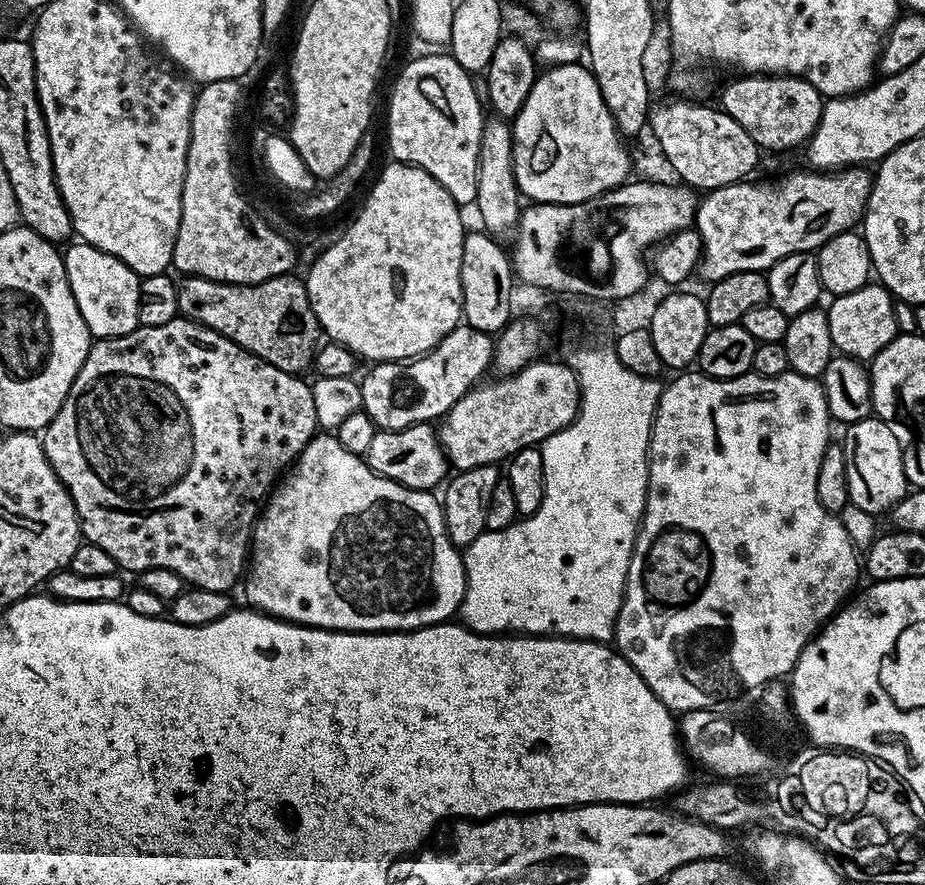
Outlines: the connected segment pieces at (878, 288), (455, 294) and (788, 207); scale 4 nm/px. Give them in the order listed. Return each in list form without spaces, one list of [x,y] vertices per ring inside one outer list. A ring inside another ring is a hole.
[[[869,282],[854,290],[850,294],[842,294],[831,301],[832,305],[827,305],[826,311],[830,322],[830,338],[832,347],[837,353],[852,356],[861,362],[871,362],[877,354],[883,350],[897,334],[895,324],[894,297],[883,284],[879,282]]]
[[[388,162],[384,168],[384,173],[376,180],[376,185],[372,188],[372,193],[368,196],[368,201],[364,204],[364,209],[356,216],[356,221],[341,234],[337,240],[333,239],[329,243],[327,250],[315,260],[307,269],[306,283],[308,286],[308,301],[314,310],[314,314],[320,323],[320,331],[331,343],[346,346],[361,361],[383,362],[386,360],[412,360],[416,356],[426,354],[450,330],[454,330],[456,325],[461,323],[464,307],[462,306],[462,242],[466,235],[464,220],[460,217],[461,205],[446,194],[444,187],[434,179],[426,170],[415,168],[413,164],[401,164],[399,162]]]
[[[864,166],[807,171],[792,172],[777,184],[741,182],[705,191],[699,197],[694,221],[700,244],[704,247],[699,275],[704,275],[708,282],[715,282],[742,270],[767,273],[782,258],[799,252],[815,253],[823,244],[830,242],[830,238],[855,229],[868,207],[873,173]]]

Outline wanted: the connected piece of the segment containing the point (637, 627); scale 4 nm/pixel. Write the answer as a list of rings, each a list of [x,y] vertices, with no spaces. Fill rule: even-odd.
[[[699,370],[692,371],[681,371],[677,380],[665,383],[656,407],[648,457],[648,497],[644,503],[644,518],[640,531],[636,533],[636,545],[628,567],[628,581],[624,587],[624,601],[616,619],[614,633],[616,651],[626,658],[626,662],[630,662],[630,666],[634,666],[634,670],[638,670],[646,686],[654,690],[654,694],[673,714],[702,710],[704,696],[700,696],[700,692],[696,692],[696,688],[691,688],[687,682],[680,682],[674,674],[672,636],[692,632],[692,628],[712,628],[720,624],[732,628],[732,664],[736,664],[736,672],[740,672],[740,676],[748,680],[748,685],[753,690],[760,690],[791,673],[804,647],[853,595],[852,587],[855,586],[860,572],[862,576],[861,561],[860,564],[856,561],[858,549],[847,536],[839,515],[826,511],[822,502],[818,502],[818,466],[830,443],[830,417],[823,383],[819,379],[791,370],[777,377],[749,374],[729,380],[713,380],[711,376],[705,376]]]

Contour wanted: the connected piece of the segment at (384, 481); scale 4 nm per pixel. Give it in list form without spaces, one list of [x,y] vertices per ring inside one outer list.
[[[334,434],[313,436],[311,442],[301,450],[291,471],[275,485],[256,518],[250,545],[250,567],[246,572],[248,600],[252,603],[249,605],[290,624],[305,624],[308,628],[325,628],[335,632],[412,632],[416,628],[428,628],[431,624],[451,621],[459,613],[460,604],[464,601],[464,557],[461,549],[448,537],[441,501],[432,496],[435,495],[431,491],[407,488],[390,478],[380,476],[368,465],[364,456],[346,450]]]

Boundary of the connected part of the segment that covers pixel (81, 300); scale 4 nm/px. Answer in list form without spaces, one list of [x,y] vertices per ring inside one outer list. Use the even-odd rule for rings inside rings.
[[[69,243],[63,249],[62,255],[66,266],[66,278],[74,294],[74,302],[78,302],[78,310],[93,337],[121,336],[134,331],[140,324],[138,298],[141,277],[137,276],[134,270],[130,270],[130,266],[98,250],[92,244]]]

